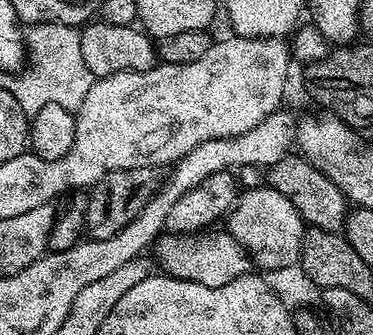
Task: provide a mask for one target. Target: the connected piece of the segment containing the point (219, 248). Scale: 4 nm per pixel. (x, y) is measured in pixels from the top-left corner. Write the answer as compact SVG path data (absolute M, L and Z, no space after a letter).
M167 232L161 234L154 243L155 265L170 278L181 278L194 284L206 284L206 288L222 288L222 284L230 284L232 280L238 280L253 269L252 259L248 257L242 244L234 240L232 234L227 232L214 236L210 234L212 233L204 232L199 236Z

